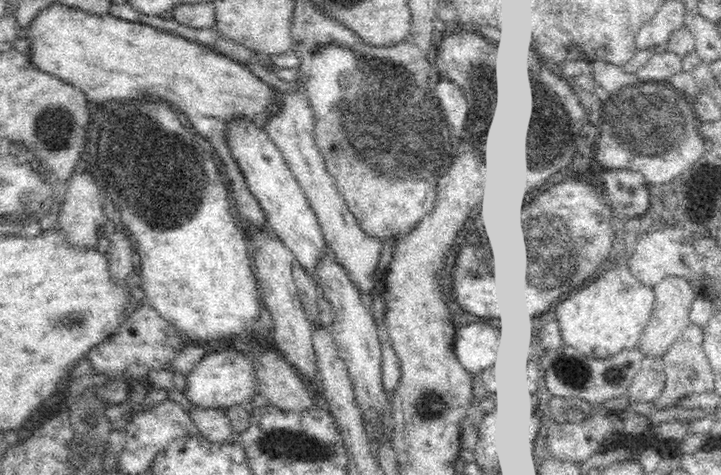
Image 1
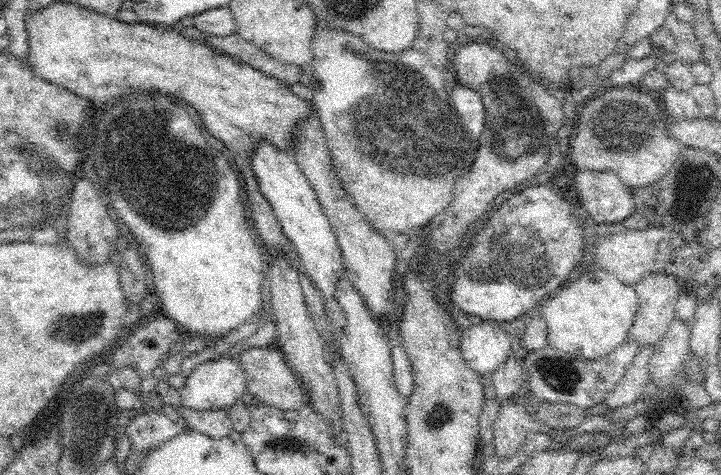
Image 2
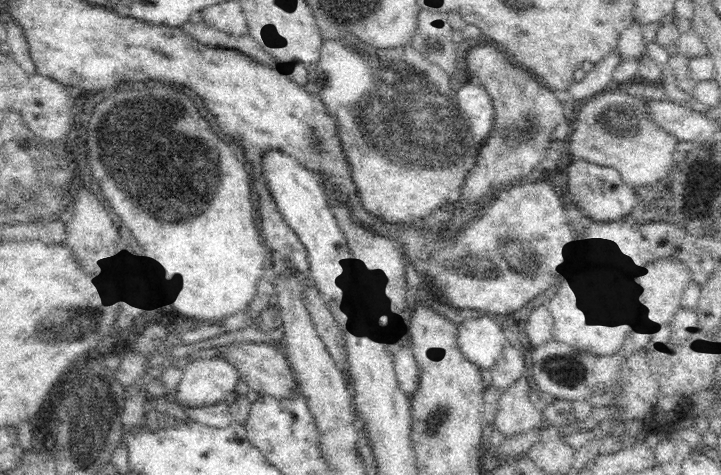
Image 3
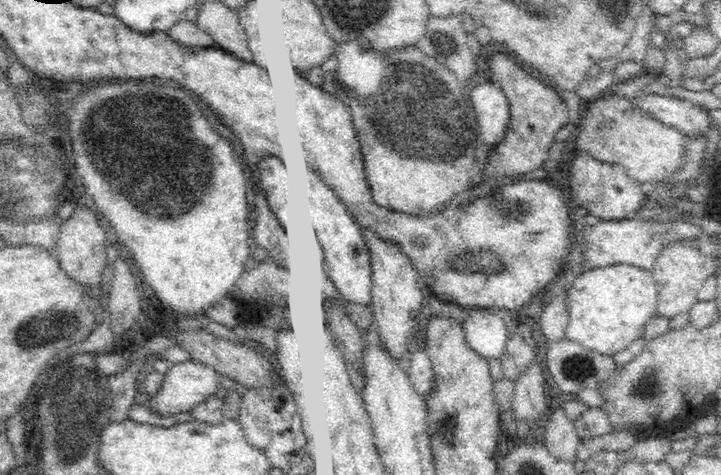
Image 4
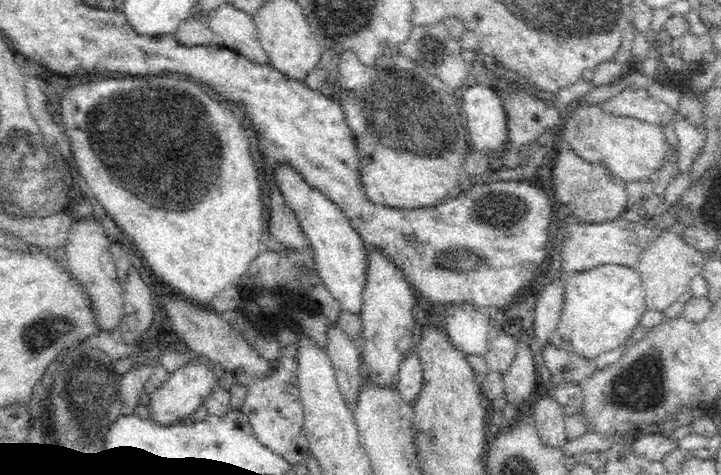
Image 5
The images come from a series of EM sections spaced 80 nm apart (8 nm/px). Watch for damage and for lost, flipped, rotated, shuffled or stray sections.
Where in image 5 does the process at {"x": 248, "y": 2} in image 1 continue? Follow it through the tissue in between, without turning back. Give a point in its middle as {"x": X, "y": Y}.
{"x": 284, "y": 31}

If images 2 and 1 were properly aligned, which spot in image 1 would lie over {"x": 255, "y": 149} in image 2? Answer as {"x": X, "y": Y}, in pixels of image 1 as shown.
{"x": 245, "y": 144}

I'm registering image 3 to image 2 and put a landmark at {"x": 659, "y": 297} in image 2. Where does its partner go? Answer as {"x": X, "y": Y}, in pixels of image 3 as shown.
{"x": 661, "y": 293}

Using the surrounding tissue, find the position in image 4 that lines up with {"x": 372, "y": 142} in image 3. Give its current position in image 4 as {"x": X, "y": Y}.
{"x": 381, "y": 141}

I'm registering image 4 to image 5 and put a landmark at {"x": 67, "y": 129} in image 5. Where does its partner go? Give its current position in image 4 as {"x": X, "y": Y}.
{"x": 60, "y": 130}

